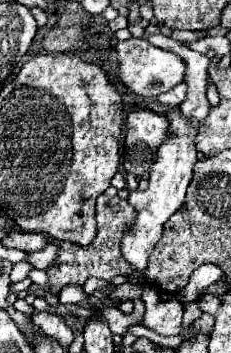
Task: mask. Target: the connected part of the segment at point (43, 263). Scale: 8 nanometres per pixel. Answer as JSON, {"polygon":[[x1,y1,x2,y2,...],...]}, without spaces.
{"polygon":[[50,242,44,250,34,252,34,254,28,256,28,262,34,268,40,268,40,270,46,270,48,264,52,264,52,260,56,260,56,242]]}

